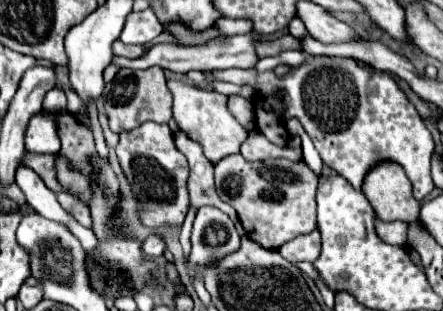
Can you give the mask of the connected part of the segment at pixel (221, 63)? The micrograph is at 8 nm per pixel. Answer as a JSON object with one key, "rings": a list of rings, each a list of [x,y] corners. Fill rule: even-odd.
{"rings":[[[240,34],[232,38],[220,38],[210,42],[208,46],[178,46],[178,44],[156,44],[144,56],[136,60],[114,56],[114,64],[130,70],[146,70],[150,66],[160,66],[172,72],[190,72],[190,70],[228,70],[228,68],[254,68],[258,62],[258,54],[254,44],[260,38],[254,34]]]}

